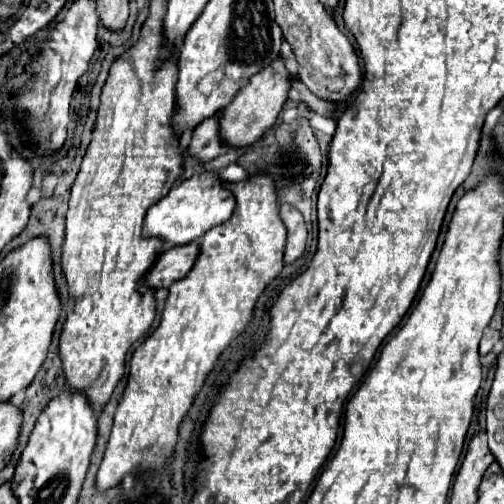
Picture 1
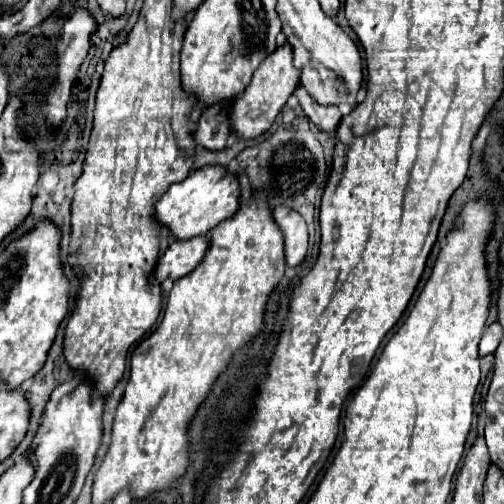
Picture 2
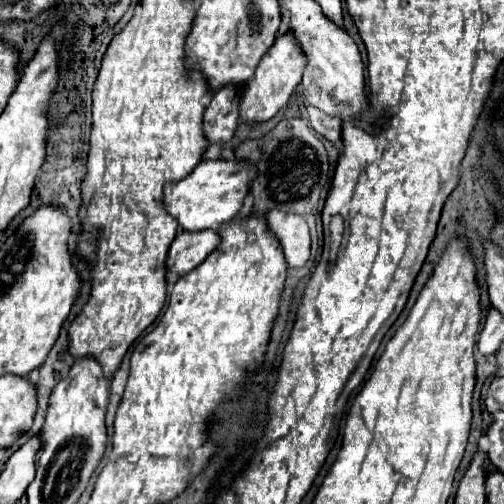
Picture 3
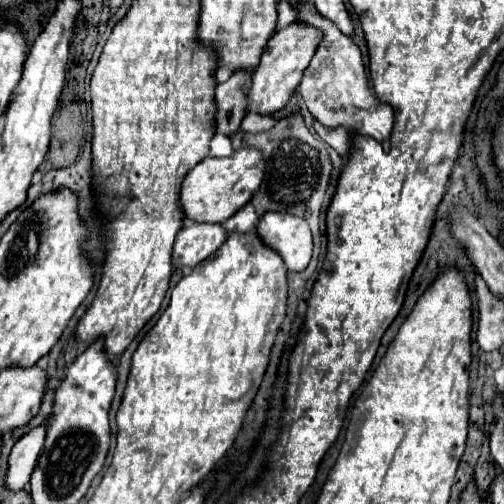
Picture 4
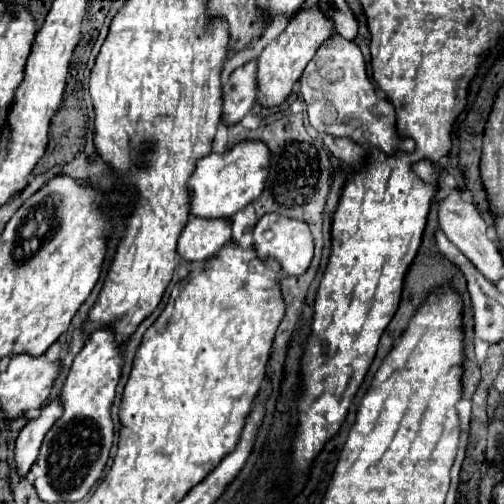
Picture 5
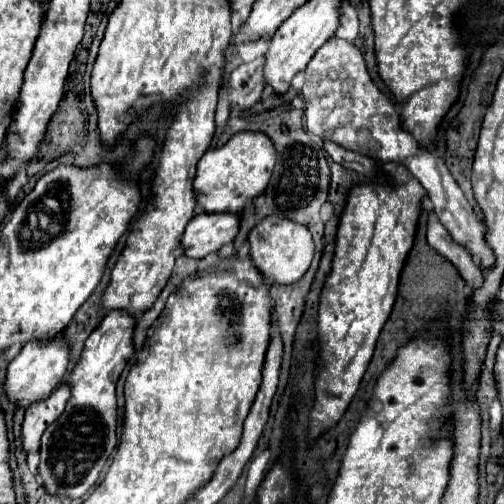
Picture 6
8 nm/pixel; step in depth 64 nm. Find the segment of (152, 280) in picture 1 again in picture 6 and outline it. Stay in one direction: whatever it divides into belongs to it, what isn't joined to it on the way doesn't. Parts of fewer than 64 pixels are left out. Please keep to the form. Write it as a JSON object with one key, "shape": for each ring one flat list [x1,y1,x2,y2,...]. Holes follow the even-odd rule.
{"shape":[[220,212,220,216,196,214,186,232,182,236,182,250,190,258,204,258,210,252,218,252,222,246,236,240,240,232,240,214,228,216]]}

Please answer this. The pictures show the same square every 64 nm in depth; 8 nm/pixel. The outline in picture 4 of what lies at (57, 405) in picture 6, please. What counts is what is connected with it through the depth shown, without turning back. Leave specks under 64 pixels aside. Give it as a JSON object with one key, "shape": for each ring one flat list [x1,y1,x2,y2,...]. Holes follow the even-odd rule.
{"shape":[[44,420,40,428,32,428,14,444,12,454,8,458,8,474,6,474,8,488,20,490,30,482,30,474,36,466,38,454,44,444,44,428,48,428,48,420]]}

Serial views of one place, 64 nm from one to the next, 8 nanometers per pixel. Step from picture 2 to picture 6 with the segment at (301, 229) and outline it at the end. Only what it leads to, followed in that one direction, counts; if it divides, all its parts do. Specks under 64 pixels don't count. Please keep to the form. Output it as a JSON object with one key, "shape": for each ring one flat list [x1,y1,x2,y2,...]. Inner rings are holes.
{"shape":[[268,216,260,224,256,224,248,234,248,244,250,244,250,258,260,270,260,274,276,284,292,284,300,280,306,274,314,254,314,240,310,230,304,228,302,224,276,216]]}

